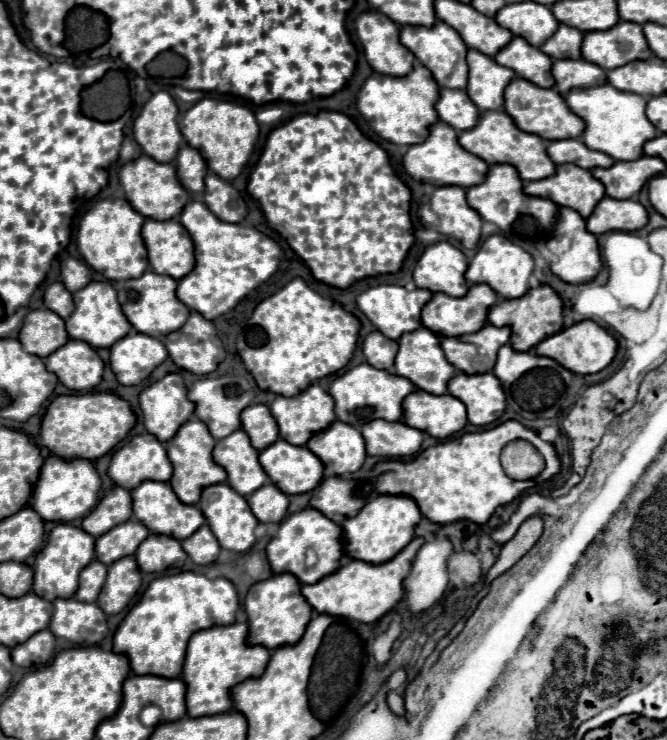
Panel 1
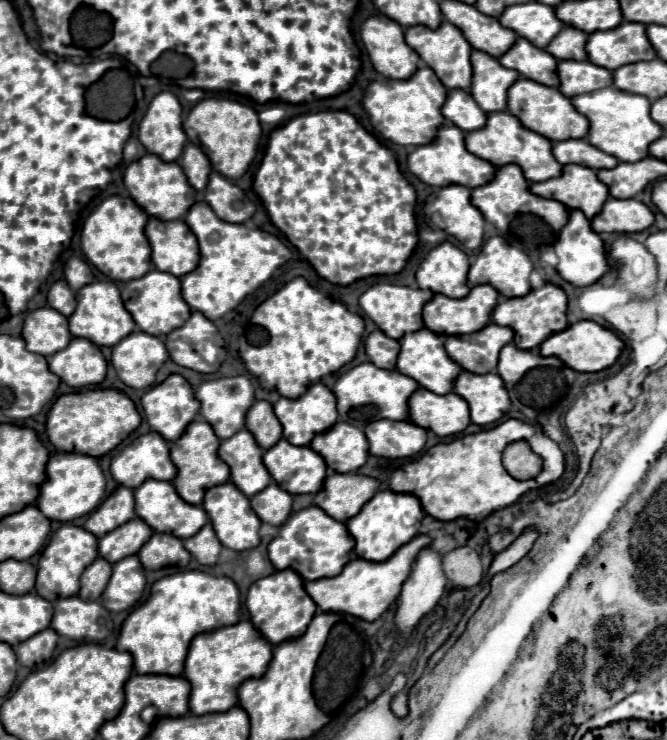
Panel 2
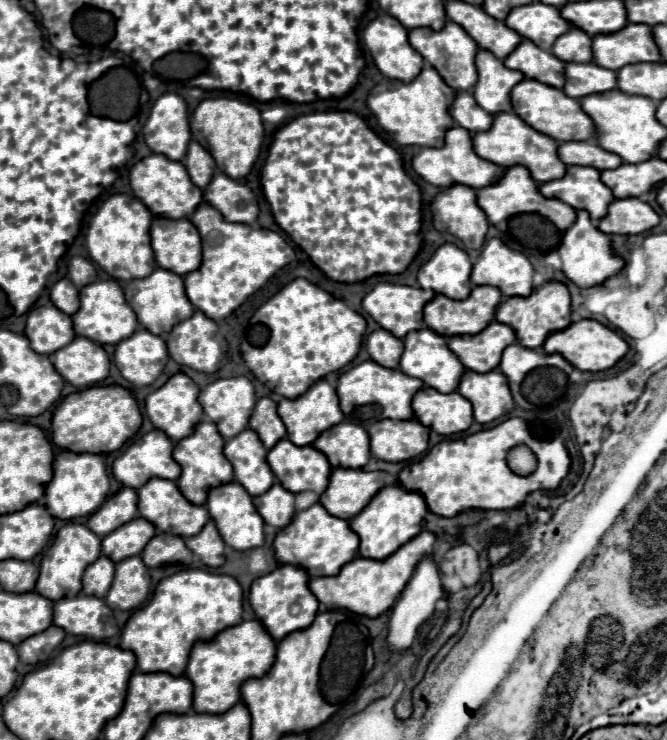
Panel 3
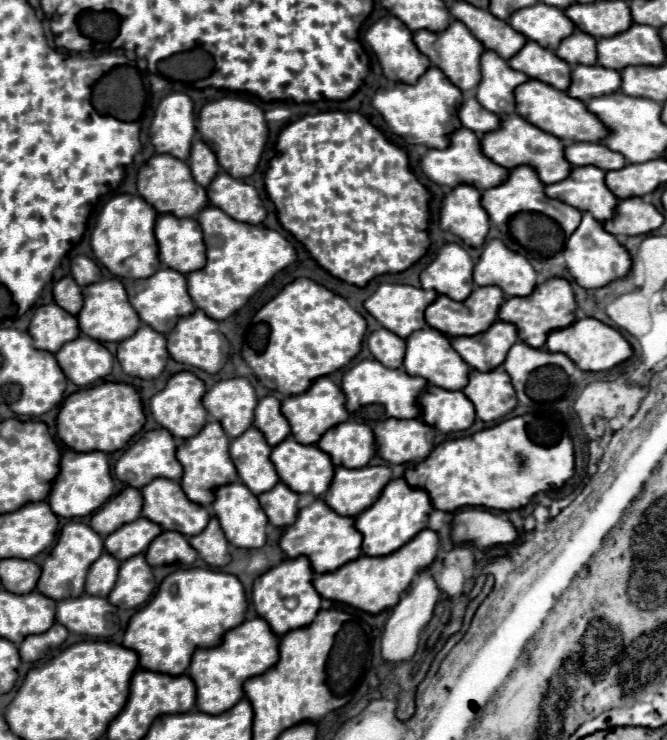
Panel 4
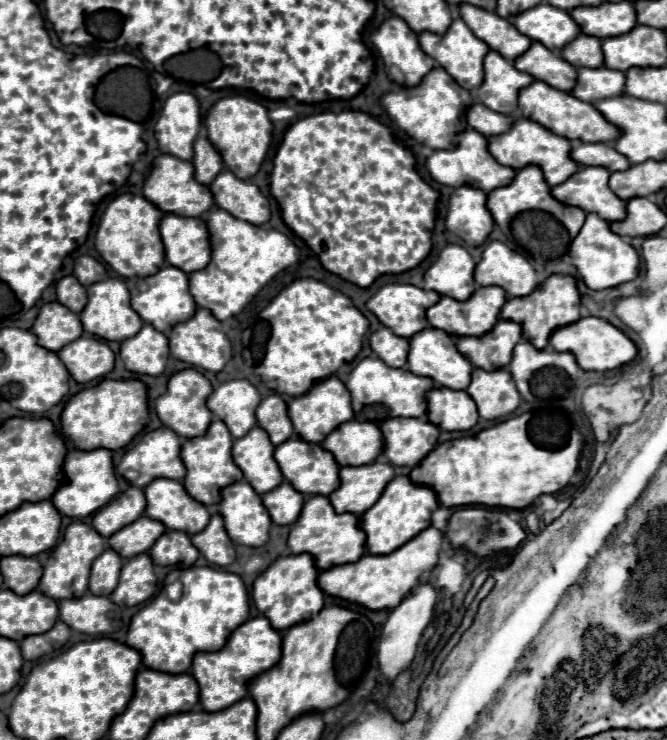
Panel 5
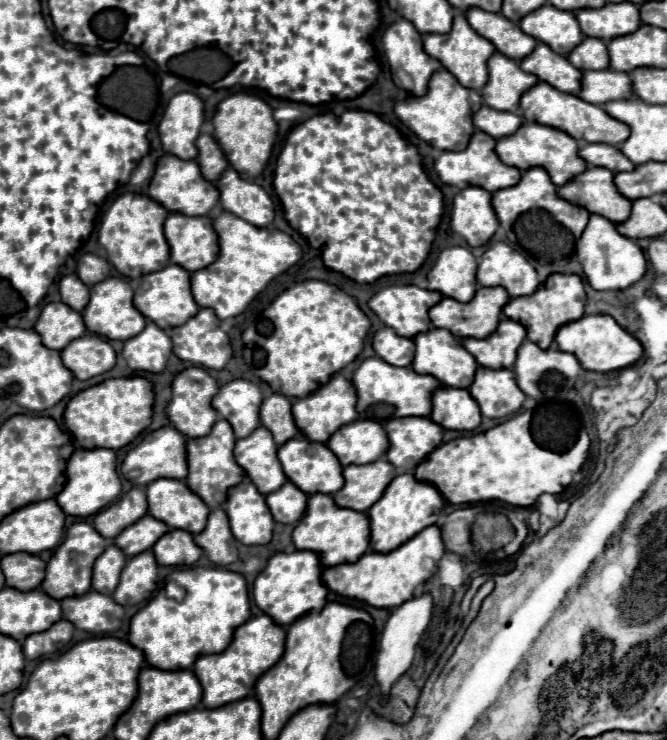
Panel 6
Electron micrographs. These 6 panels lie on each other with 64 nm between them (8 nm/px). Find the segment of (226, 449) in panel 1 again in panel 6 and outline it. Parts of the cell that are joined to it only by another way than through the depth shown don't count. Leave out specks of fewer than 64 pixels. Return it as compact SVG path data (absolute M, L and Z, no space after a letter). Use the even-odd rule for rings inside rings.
M258 426L250 436L236 442L236 462L246 470L262 494L270 494L286 482L286 474L276 452L278 444L274 442L272 432L268 432L264 426Z

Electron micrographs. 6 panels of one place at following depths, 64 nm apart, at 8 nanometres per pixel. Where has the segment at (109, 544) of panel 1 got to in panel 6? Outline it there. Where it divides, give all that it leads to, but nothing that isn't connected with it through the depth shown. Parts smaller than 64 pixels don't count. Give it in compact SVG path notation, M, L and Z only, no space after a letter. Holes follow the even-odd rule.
M144 516L140 518L136 524L128 526L126 530L122 530L116 538L114 538L114 544L118 548L122 548L122 552L132 558L144 550L150 550L156 540L160 536L164 536L164 532L168 532L168 526L152 516Z

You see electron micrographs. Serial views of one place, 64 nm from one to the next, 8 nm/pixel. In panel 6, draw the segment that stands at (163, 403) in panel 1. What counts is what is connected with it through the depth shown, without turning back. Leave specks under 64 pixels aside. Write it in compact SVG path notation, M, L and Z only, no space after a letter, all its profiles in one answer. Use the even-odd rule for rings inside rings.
M190 366L180 372L172 382L172 400L166 408L170 422L186 436L200 438L212 430L212 424L218 420L218 412L212 408L212 396L218 392L218 382L200 366Z

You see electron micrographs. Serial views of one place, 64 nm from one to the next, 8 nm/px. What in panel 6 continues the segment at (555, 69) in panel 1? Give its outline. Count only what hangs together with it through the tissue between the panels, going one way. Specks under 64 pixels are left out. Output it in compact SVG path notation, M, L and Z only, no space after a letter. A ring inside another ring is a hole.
M590 70L584 72L582 90L578 94L582 100L592 104L606 104L612 100L632 98L632 80L626 72L616 70Z

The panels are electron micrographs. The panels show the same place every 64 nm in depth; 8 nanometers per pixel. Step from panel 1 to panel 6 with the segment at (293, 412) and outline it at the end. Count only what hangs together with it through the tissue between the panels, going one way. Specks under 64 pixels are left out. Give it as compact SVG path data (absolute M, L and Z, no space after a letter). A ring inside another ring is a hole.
M334 374L328 384L318 388L314 394L300 398L292 406L296 426L314 442L326 442L340 426L354 422L356 416L356 392L352 392L352 382L342 374Z

